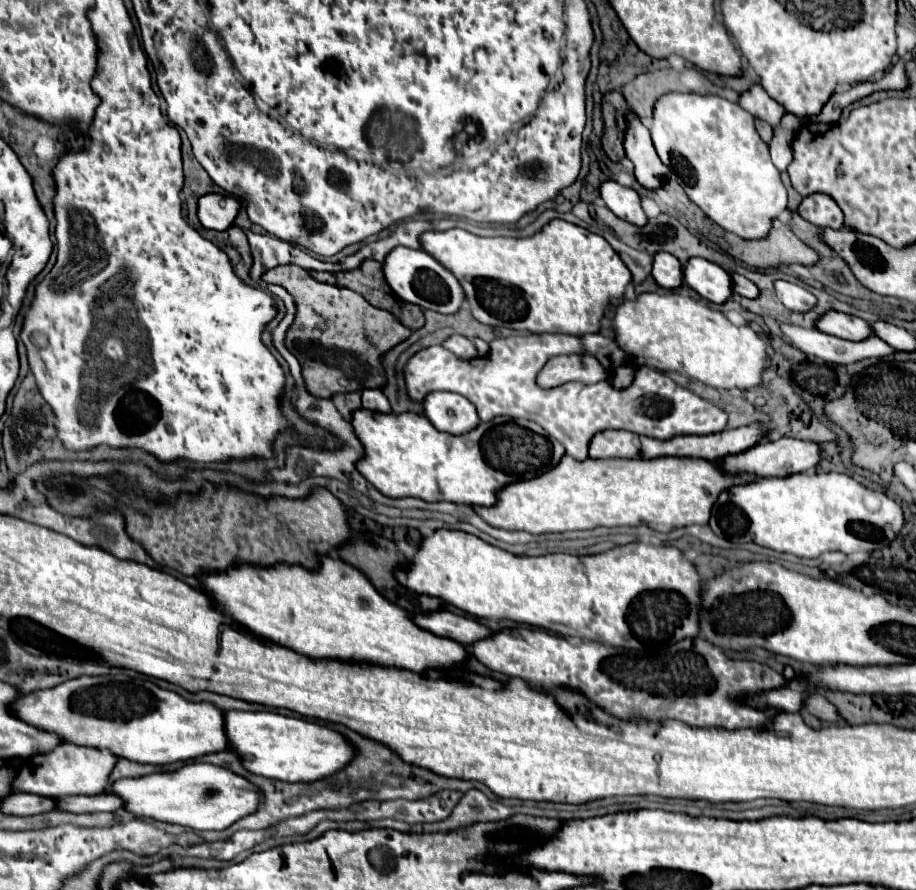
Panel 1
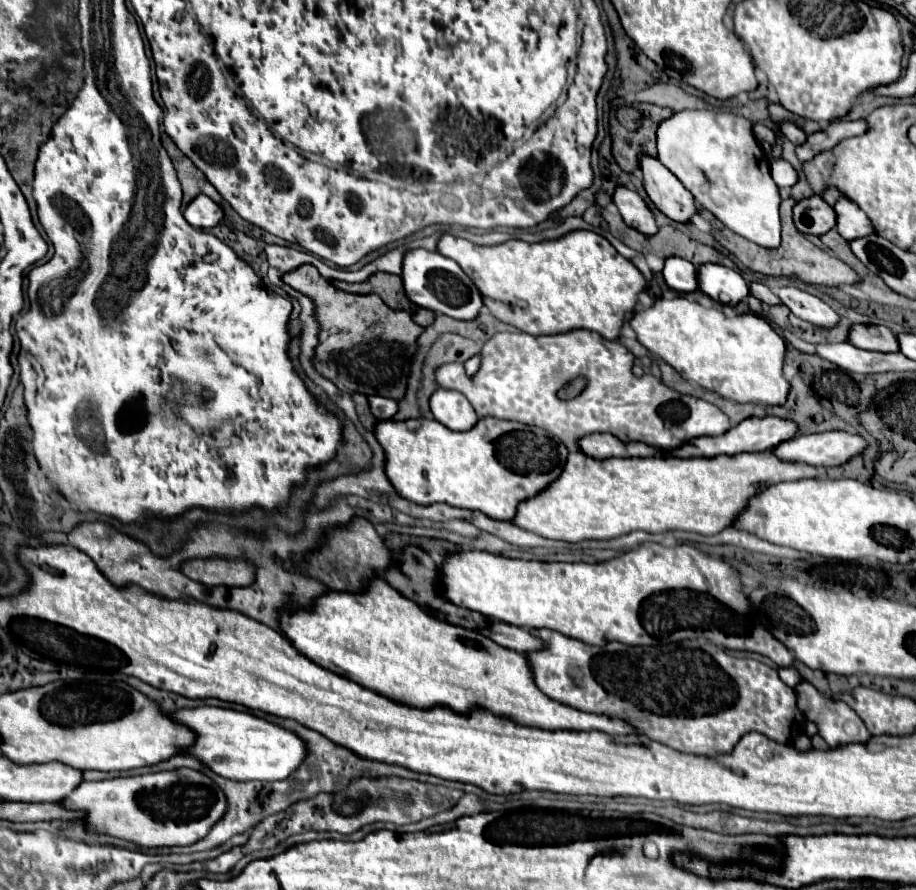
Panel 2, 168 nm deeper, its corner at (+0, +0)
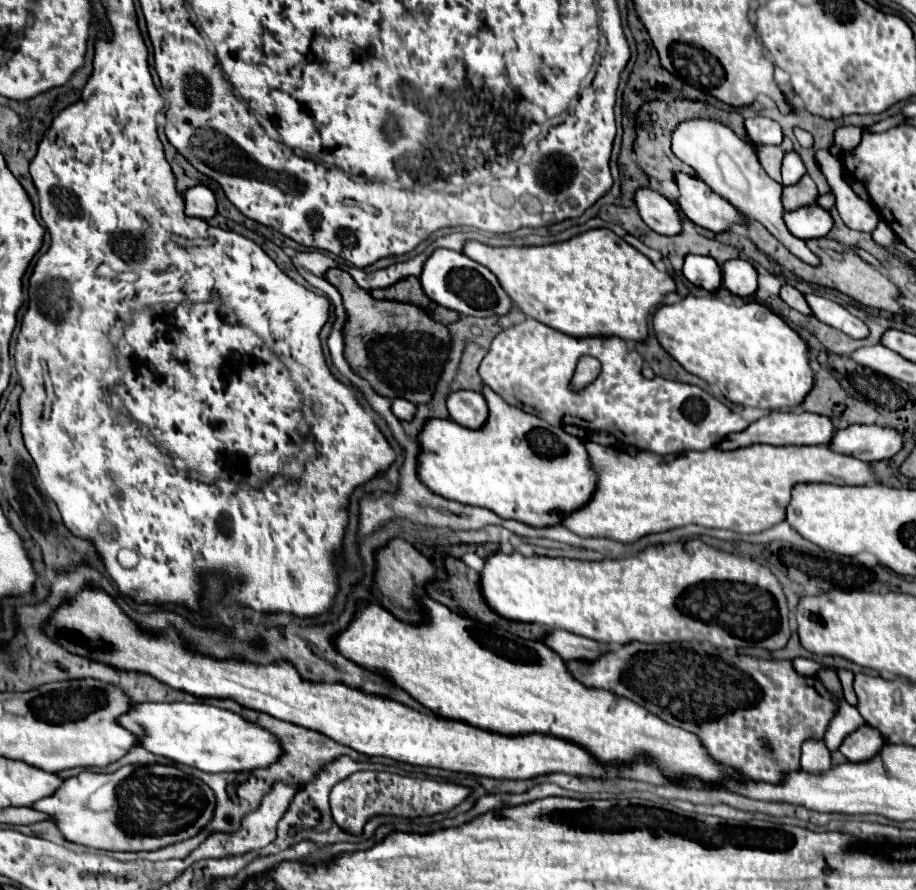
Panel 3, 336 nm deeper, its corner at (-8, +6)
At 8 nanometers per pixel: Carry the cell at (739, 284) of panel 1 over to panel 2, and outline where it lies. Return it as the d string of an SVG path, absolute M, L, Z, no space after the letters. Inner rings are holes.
M750 283L750 293L756 297L756 299L760 299L760 301L764 301L764 303L768 303L768 305L776 305L776 303L780 303L780 299L766 287L766 285L762 285L762 283Z

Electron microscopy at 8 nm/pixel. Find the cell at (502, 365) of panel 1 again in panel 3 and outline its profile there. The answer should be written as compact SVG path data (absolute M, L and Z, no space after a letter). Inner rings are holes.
M528 317L496 335L488 355L480 363L480 377L506 403L552 425L604 431L626 445L656 455L704 451L720 443L728 433L748 427L748 421L696 385L662 377L644 379L640 373L642 363L642 357L618 337L576 339ZM582 355L596 357L602 363L602 371L590 385L572 391L570 379Z

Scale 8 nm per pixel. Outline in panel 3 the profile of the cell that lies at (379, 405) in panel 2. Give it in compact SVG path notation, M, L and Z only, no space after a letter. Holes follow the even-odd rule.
M394 399L392 411L394 411L394 415L396 415L400 421L410 421L410 419L414 417L414 413L416 413L416 405L408 403L406 399Z

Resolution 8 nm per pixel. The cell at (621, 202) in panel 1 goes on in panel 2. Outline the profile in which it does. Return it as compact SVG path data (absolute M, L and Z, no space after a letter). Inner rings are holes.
M620 185L620 187L616 187L612 199L614 199L614 205L618 207L618 211L628 227L634 227L646 235L654 235L658 231L652 211L648 209L644 199L636 191Z

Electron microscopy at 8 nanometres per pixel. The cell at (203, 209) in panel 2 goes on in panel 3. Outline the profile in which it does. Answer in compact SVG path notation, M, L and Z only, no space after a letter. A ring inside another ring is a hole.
M196 185L184 191L184 213L188 217L198 217L198 219L210 219L216 215L216 199L210 187L206 185Z

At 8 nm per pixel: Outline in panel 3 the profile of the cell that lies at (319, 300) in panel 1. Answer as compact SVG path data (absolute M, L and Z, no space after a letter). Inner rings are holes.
M330 269L326 279L342 293L344 307L348 311L348 323L344 327L344 355L350 367L362 379L370 381L380 395L390 399L404 397L414 405L430 403L444 369L442 363L448 361L452 347L448 327L434 321L416 305L374 299L342 269Z

